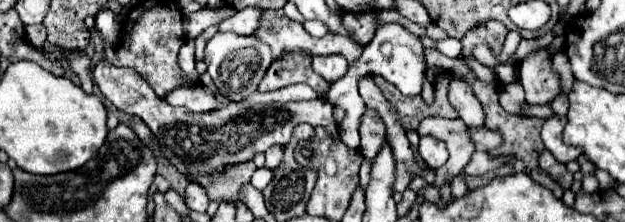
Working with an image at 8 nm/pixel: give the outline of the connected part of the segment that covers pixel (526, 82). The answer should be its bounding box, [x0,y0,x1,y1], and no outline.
[520,49,560,105]

